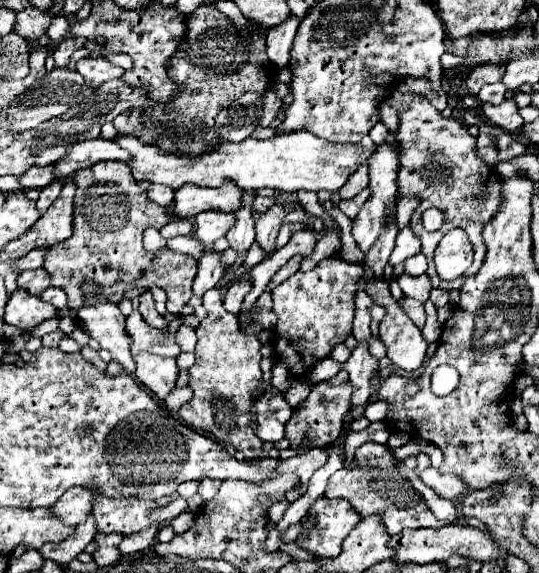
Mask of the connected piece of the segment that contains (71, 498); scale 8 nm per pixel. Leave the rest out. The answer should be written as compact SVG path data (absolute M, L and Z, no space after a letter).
M72 488L66 490L64 498L56 502L56 506L50 508L52 514L56 514L66 526L76 526L84 522L90 514L90 492L86 488Z

